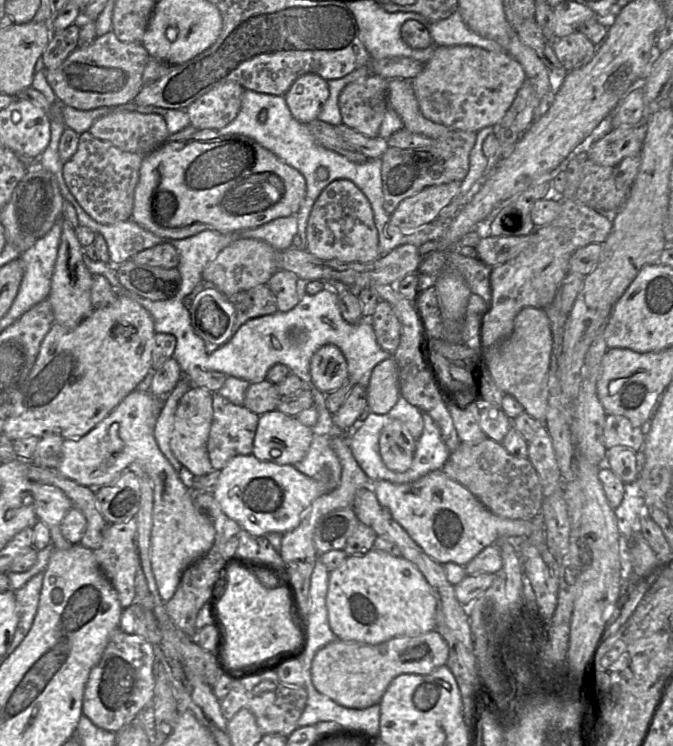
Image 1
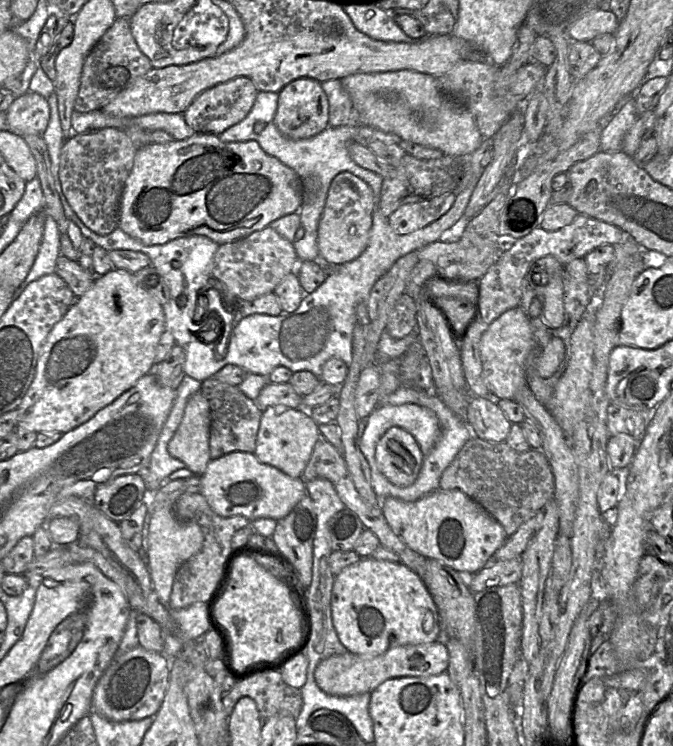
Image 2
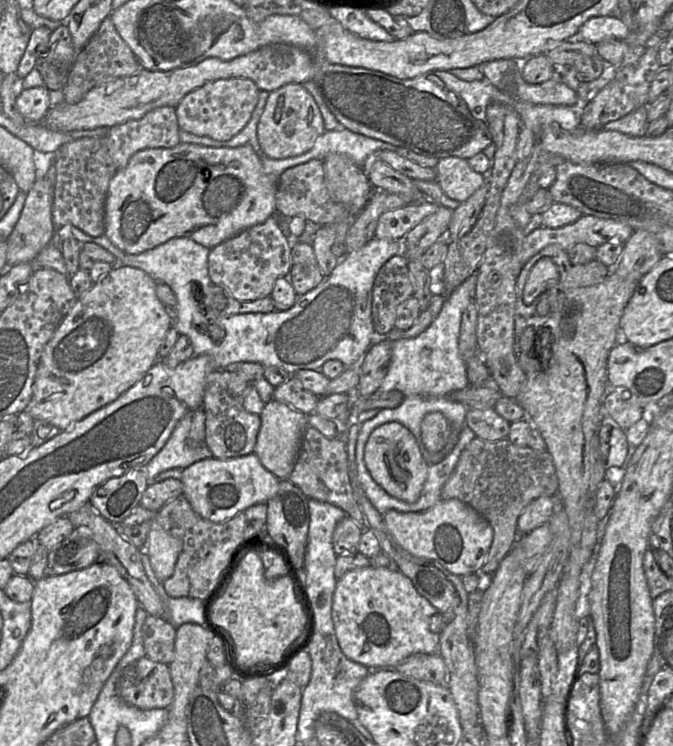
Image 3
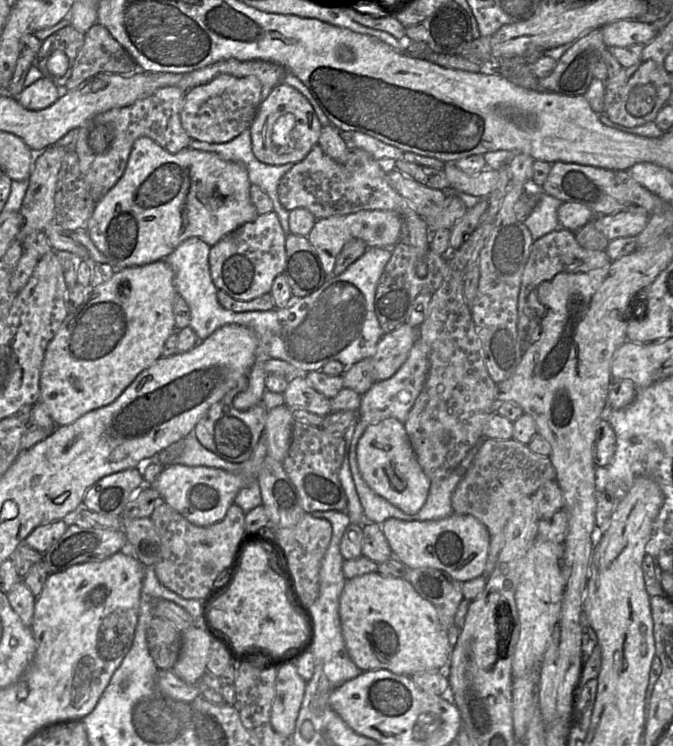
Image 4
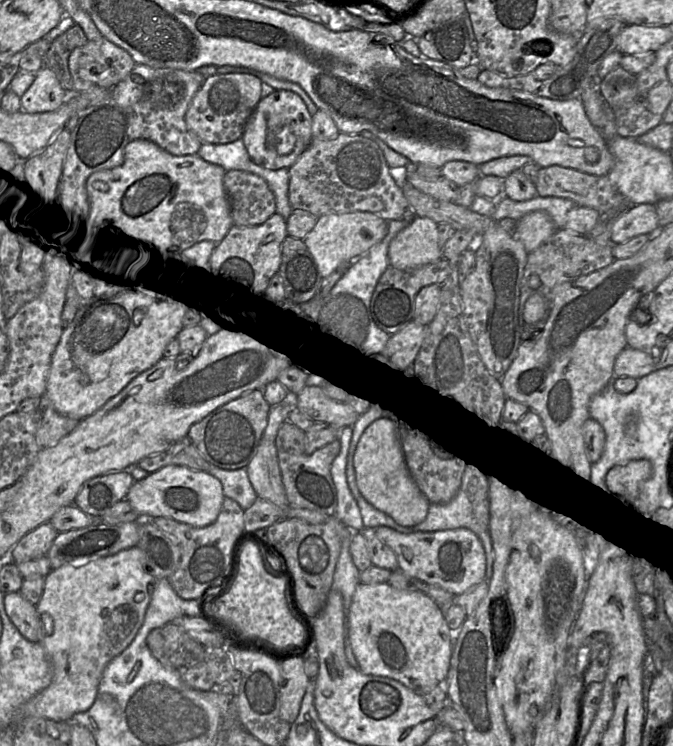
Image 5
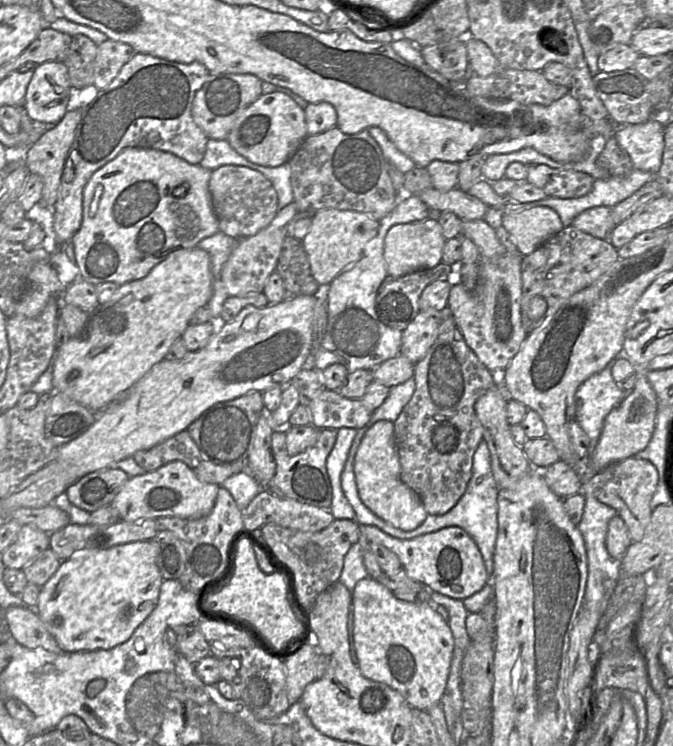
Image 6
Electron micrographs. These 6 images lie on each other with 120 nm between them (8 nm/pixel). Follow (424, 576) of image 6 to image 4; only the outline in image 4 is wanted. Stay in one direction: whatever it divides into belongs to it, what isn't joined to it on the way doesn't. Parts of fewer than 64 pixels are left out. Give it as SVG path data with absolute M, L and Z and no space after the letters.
M453 513L439 520L403 521L389 518L381 524L393 557L406 567L435 568L464 583L484 572L490 545L486 526L471 515Z

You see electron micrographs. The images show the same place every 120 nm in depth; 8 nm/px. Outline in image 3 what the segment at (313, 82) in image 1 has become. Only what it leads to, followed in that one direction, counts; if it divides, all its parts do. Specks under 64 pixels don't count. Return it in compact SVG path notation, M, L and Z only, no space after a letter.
M291 83L270 92L257 126L257 138L269 158L286 159L310 151L325 131L321 112L311 94L302 84Z

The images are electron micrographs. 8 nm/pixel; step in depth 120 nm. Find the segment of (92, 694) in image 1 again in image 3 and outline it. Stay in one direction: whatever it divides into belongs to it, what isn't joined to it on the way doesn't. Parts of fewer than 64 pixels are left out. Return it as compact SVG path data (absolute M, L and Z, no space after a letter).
M144 656L126 666L116 683L117 695L140 709L167 708L174 699L168 665Z

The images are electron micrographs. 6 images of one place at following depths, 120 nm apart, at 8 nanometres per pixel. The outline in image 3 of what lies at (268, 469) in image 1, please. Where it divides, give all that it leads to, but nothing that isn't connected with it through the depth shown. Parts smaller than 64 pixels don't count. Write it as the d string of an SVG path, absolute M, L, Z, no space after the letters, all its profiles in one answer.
M255 453L219 460L208 458L182 471L183 495L195 513L213 523L223 523L256 504L267 504L279 487L279 479L266 470Z

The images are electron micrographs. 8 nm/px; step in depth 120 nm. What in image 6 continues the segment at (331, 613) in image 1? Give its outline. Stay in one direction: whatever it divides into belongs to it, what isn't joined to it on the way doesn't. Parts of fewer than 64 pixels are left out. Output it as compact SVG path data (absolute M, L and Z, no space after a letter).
M366 577L355 585L353 604L353 643L362 675L399 692L412 707L427 711L439 704L446 688L453 655L451 629L430 602L411 603L397 599L393 592L376 579Z

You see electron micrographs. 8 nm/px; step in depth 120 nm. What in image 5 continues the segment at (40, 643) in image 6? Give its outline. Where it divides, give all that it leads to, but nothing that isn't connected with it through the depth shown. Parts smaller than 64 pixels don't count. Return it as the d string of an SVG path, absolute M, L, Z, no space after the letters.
M20 592L4 595L5 611L24 638L39 642L39 618L36 606L26 600Z

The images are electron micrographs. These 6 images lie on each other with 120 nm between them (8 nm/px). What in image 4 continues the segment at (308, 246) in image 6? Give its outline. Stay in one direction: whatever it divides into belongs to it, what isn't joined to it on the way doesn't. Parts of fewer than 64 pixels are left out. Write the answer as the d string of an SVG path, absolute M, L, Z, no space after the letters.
M363 210L352 214L318 219L307 238L318 254L326 276L329 277L334 270L337 257L349 240L362 239L368 248L393 248L400 240L402 226L401 217L394 212Z

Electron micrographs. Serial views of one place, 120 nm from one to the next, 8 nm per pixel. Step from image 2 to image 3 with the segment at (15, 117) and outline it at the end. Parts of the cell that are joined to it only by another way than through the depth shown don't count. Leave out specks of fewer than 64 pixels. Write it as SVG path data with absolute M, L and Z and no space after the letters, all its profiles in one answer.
M46 86L22 89L16 104L27 122L42 123L50 108L60 99L61 91L50 91Z

